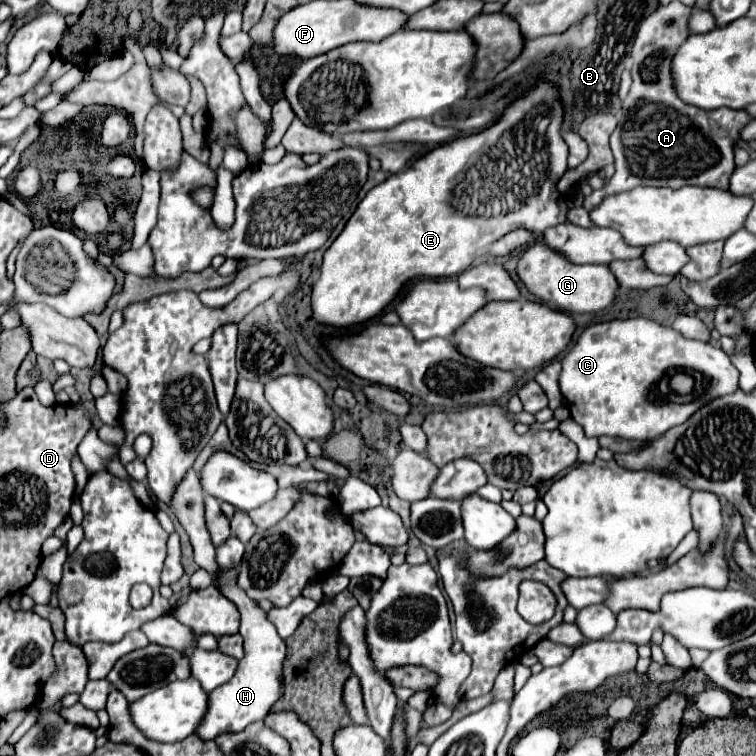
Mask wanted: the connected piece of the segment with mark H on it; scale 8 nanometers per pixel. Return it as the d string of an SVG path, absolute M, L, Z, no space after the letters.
M219 567L215 587L235 603L241 613L241 629L239 633L245 639L245 657L239 661L239 667L231 681L221 685L219 689L209 693L207 711L201 719L195 735L201 741L213 741L223 733L243 731L249 723L261 721L269 715L269 709L283 693L281 677L283 677L283 659L285 659L285 643L277 635L273 623L267 619L267 611L263 611L255 599L249 599L247 593L237 585L237 569L235 567Z

